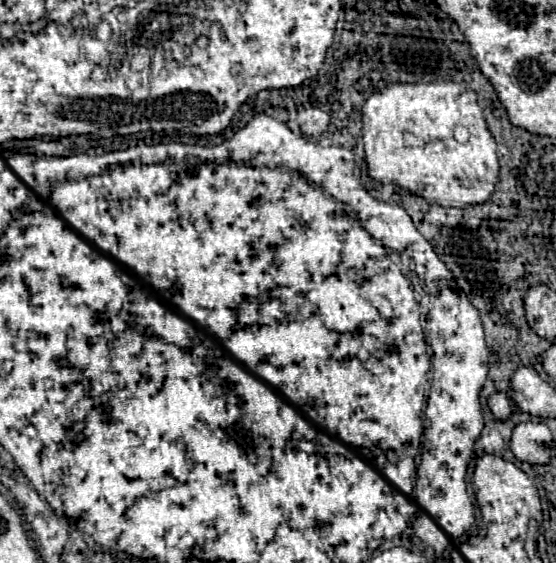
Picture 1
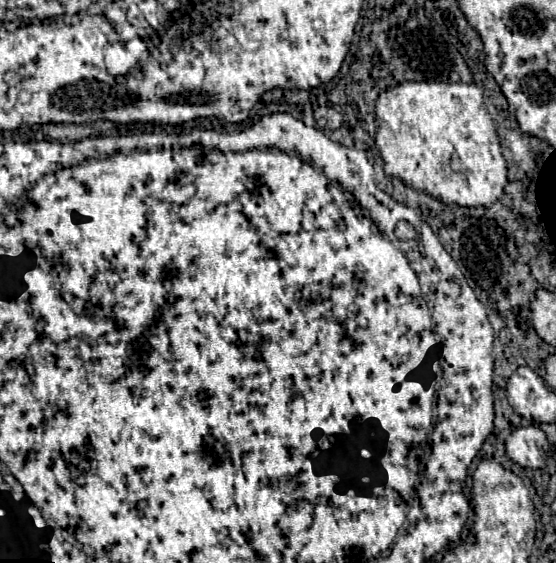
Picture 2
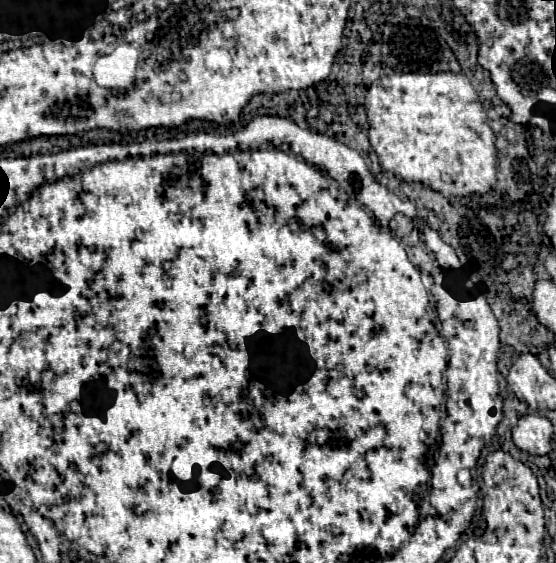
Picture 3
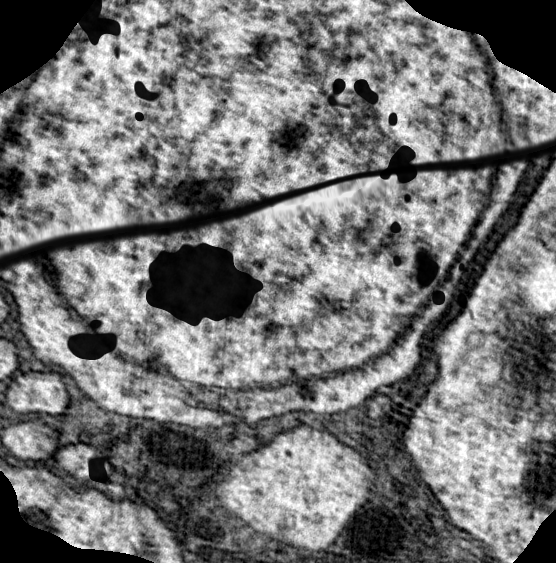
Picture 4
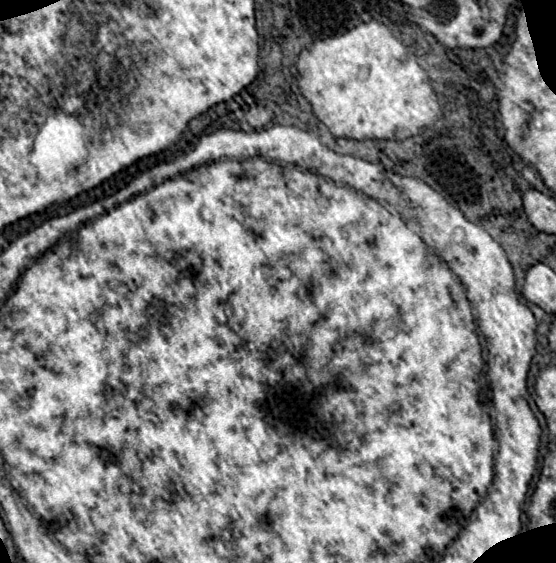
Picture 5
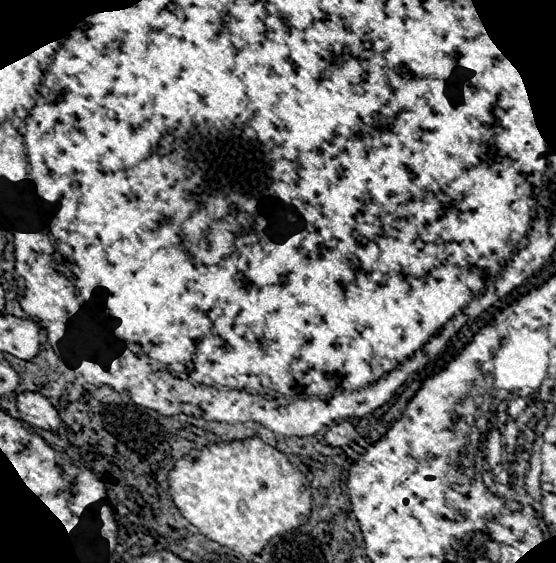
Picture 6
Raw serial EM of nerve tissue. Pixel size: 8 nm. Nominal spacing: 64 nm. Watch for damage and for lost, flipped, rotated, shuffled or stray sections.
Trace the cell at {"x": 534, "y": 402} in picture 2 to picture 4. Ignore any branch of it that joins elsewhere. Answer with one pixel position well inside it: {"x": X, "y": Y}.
{"x": 46, "y": 393}

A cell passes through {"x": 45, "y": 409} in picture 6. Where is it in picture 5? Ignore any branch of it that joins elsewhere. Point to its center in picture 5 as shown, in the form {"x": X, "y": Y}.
{"x": 545, "y": 213}

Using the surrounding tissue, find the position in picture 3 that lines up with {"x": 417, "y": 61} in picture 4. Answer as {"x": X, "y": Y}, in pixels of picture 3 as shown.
{"x": 10, "y": 324}

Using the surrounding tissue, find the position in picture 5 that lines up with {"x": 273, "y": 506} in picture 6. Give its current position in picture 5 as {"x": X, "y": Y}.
{"x": 335, "y": 64}

